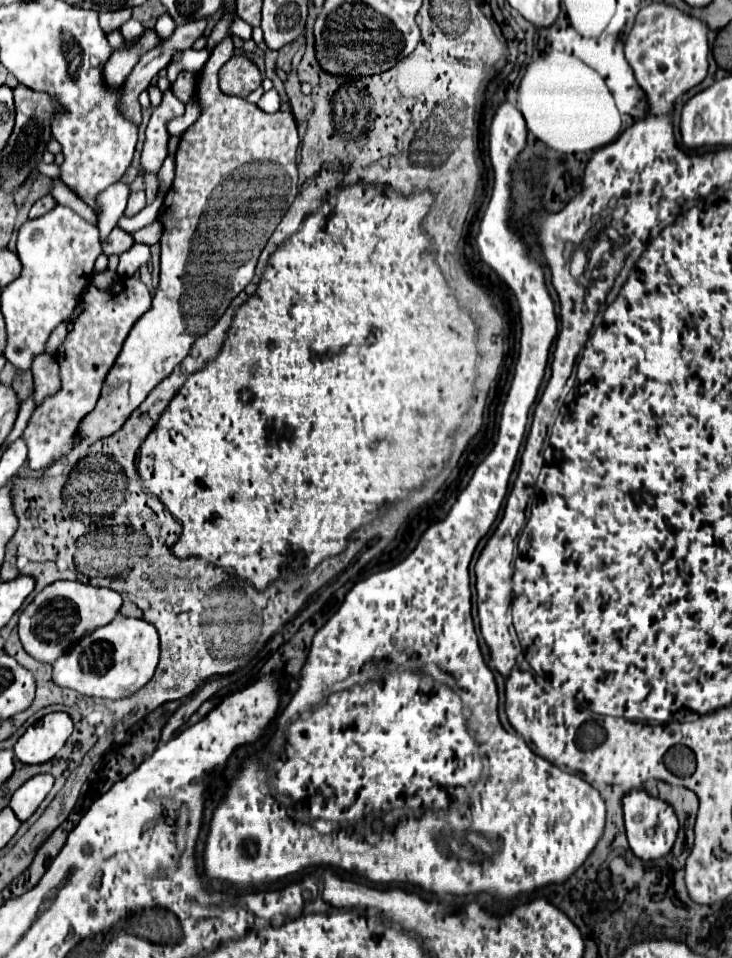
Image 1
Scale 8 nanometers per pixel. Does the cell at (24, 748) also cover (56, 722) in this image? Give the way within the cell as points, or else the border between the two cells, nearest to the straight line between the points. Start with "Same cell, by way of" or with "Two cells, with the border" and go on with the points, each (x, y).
Same cell, by way of (54, 738)

